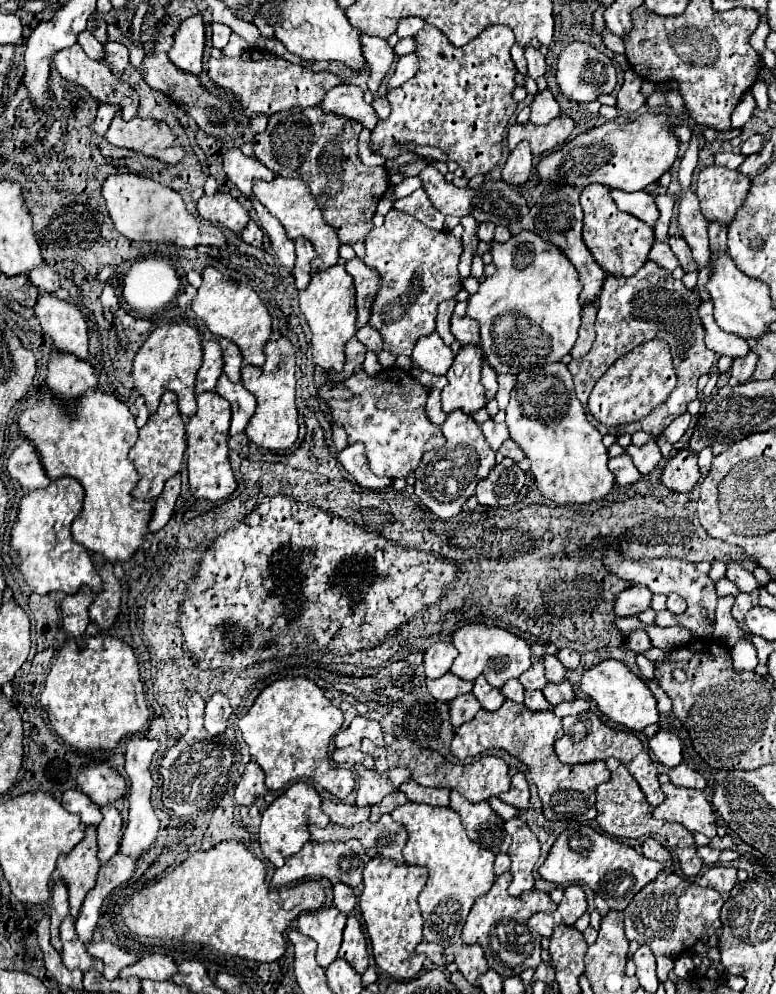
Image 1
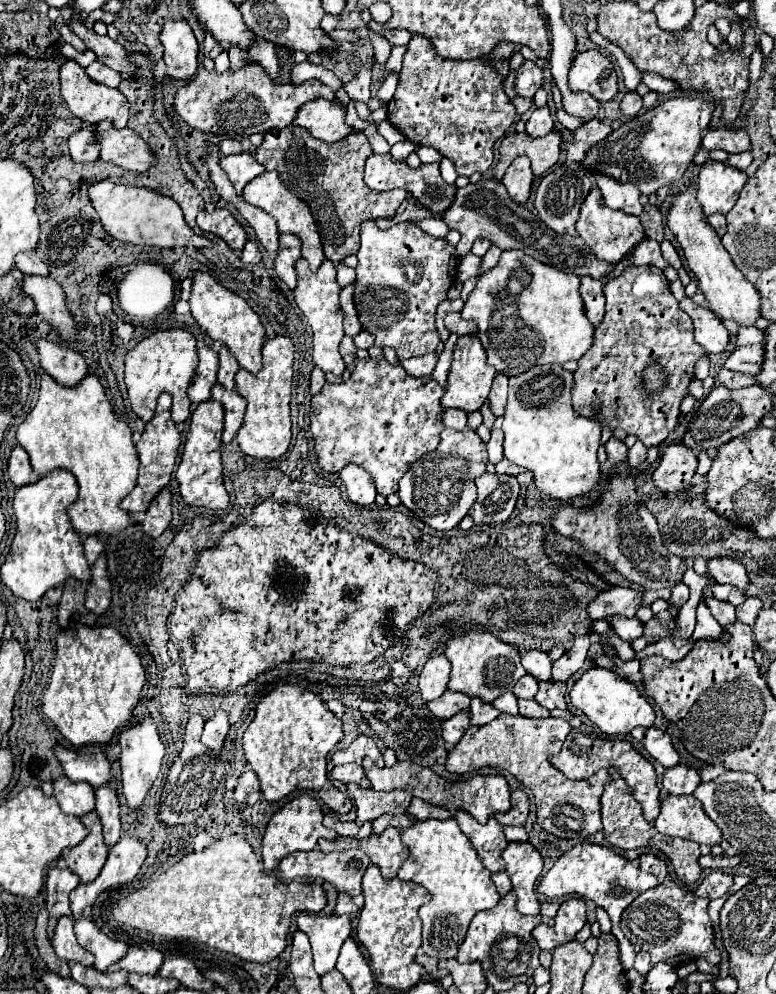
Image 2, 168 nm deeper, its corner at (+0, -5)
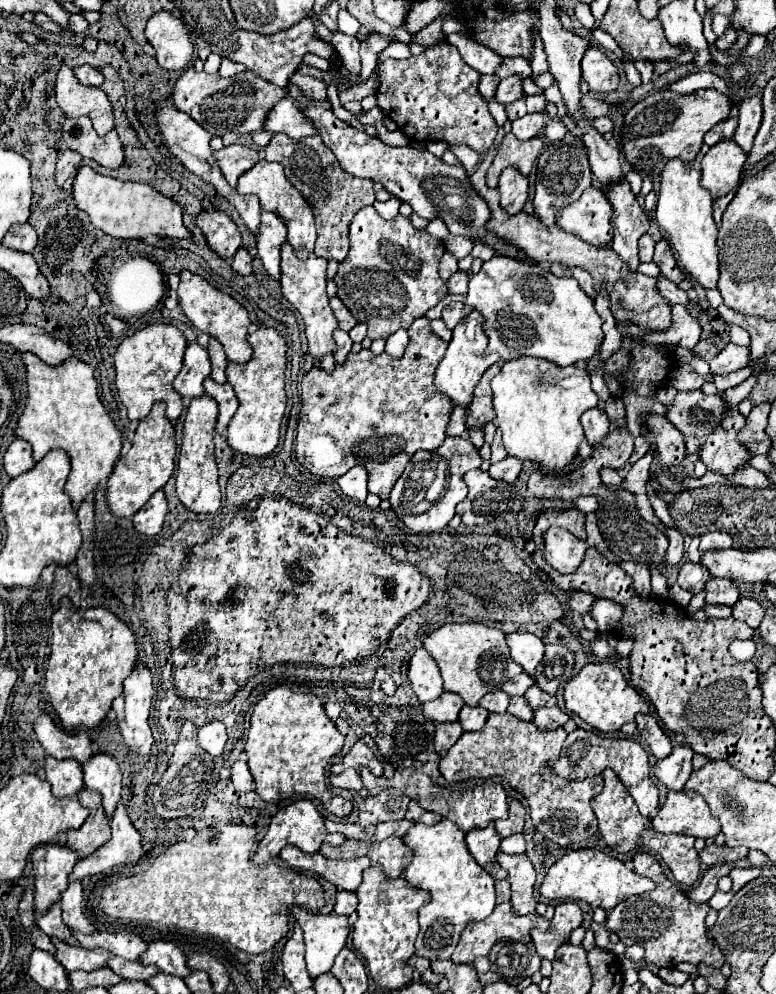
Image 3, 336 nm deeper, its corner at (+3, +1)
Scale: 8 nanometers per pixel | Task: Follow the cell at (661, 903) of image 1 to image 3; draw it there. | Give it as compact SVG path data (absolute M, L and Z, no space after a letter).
M636 854L632 864L638 874L652 878L656 888L652 892L632 896L632 898L620 902L612 912L608 912L606 922L604 922L606 930L618 934L620 942L624 942L626 946L642 944L646 950L646 960L656 964L658 968L672 968L680 962L690 962L690 964L706 962L714 968L722 968L724 956L722 956L722 952L716 952L714 942L706 936L704 918L706 918L710 906L694 904L680 890L672 888L674 882L670 882L664 876L664 872L654 856Z

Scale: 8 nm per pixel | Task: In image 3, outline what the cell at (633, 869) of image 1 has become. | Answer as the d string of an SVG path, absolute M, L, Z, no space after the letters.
M586 848L586 850L572 850L566 856L562 856L546 874L538 892L550 902L560 898L574 898L576 902L582 900L594 908L598 906L608 912L616 904L624 902L628 896L636 896L652 888L654 888L654 882L650 878L638 876L634 870L626 868L620 860L608 856L606 852L600 852L596 848Z

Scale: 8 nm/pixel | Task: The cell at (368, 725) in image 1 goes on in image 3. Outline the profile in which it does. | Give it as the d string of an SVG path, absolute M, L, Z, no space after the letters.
M358 740L352 746L352 750L342 758L342 762L334 764L330 770L332 770L332 774L340 774L340 772L344 772L348 768L362 768L362 766L368 768L374 776L382 776L382 764L374 756L374 752L362 740Z

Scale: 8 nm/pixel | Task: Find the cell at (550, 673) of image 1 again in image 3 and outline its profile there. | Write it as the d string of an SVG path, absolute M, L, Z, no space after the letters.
M530 632L506 634L506 644L514 662L518 662L526 674L532 674L544 656L544 642Z

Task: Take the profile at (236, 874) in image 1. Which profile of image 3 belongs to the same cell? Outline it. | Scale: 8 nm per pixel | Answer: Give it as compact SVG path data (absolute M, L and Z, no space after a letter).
M216 824L216 826L210 826L210 828L204 828L200 830L192 840L184 840L184 842L176 842L172 844L164 854L160 854L156 858L156 862L146 868L144 872L140 874L134 874L134 876L128 876L128 878L120 878L116 882L112 882L110 886L104 888L102 892L102 900L100 900L100 910L108 916L114 916L114 918L124 918L124 920L148 920L148 922L160 922L164 926L176 926L176 928L184 928L184 930L194 930L194 932L200 932L200 934L206 934L206 936L216 936L216 938L222 938L230 944L234 944L236 948L244 950L246 954L262 954L266 950L270 950L280 938L286 936L288 932L288 924L286 924L286 910L290 908L290 904L312 904L318 908L324 906L324 892L322 892L322 886L318 884L318 880L312 876L312 874L304 874L304 872L298 872L298 870L292 870L288 866L258 866L252 862L252 856L250 856L250 846L254 844L254 836L256 832L246 826L246 824Z

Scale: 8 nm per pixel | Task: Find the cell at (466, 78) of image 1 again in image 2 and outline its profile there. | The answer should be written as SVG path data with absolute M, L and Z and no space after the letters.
M413 34L403 56L401 78L395 96L387 104L389 122L413 144L431 146L453 160L459 176L487 172L493 164L493 146L515 122L515 106L503 90L503 74L495 64L509 60L511 42L499 42L495 50L473 60L447 60L435 52L429 38Z

